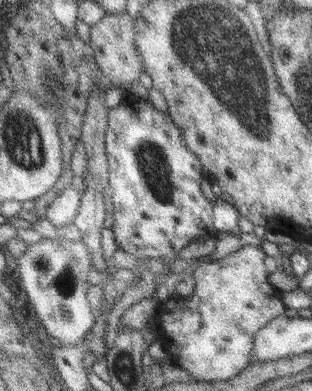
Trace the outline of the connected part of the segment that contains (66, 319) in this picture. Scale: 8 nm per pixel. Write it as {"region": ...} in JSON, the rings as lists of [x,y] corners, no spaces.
{"region":[[[41,238],[36,243],[27,244],[26,249],[16,257],[18,268],[16,273],[16,283],[20,290],[24,291],[30,303],[30,308],[34,315],[38,317],[40,325],[46,330],[49,338],[57,339],[61,347],[70,347],[78,342],[82,342],[89,333],[91,326],[94,324],[94,315],[87,302],[86,288],[89,283],[85,282],[88,268],[91,265],[89,253],[79,241],[70,241],[64,238],[46,239]]]}

